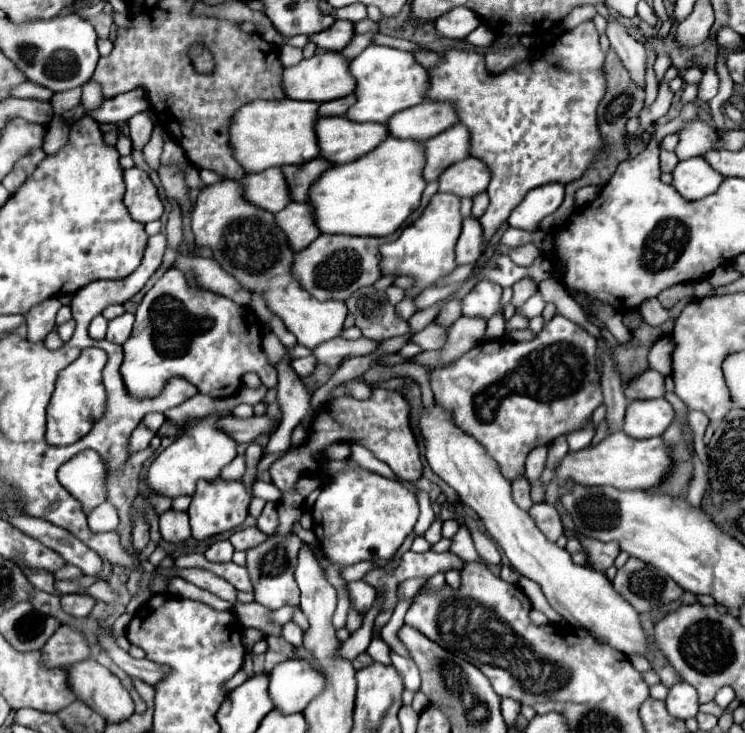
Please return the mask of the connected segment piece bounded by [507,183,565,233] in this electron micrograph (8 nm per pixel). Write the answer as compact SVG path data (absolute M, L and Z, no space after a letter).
M561 183L535 187L527 191L523 201L511 211L507 223L523 231L531 231L531 233L539 231L541 229L539 223L547 215L557 211L557 207L563 203L563 197L565 197L565 187Z

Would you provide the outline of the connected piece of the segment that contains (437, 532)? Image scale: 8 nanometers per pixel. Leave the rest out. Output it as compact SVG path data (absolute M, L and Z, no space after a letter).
M436 519L426 531L424 537L429 541L429 543L431 543L431 545L438 543L442 539L442 524L442 520Z

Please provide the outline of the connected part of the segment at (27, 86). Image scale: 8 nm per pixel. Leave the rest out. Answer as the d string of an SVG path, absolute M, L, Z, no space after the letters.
M25 81L25 83L17 85L17 87L13 87L9 95L13 95L13 97L35 97L35 95L37 95L37 91L39 91L39 89L37 89L37 85L35 85L35 83Z

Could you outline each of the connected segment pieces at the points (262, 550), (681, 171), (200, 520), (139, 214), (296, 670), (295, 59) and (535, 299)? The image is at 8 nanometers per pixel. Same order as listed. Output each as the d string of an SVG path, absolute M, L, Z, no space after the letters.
M287 533L287 535L271 535L259 547L251 547L247 551L245 567L249 571L257 603L269 609L279 609L283 605L299 605L299 587L293 575L297 569L301 547L303 541L295 533Z
M703 157L679 161L673 171L673 187L689 201L715 193L723 181L725 177L715 171Z
M201 479L197 483L197 489L193 493L193 501L189 505L189 519L191 519L191 531L195 539L207 539L231 529L237 529L245 517L247 517L247 507L249 507L251 495L245 487L245 483L239 481L225 481L225 479L213 479L213 481L205 481Z
M137 167L125 171L125 207L139 223L149 223L161 217L163 203L157 195L157 187L149 175Z
M289 659L269 673L269 697L283 715L299 713L323 689L323 675L301 659Z
M285 45L285 47L279 49L279 59L281 59L283 67L291 67L291 65L295 65L295 63L299 63L303 59L303 53L297 47Z
M537 293L537 295L529 297L521 307L517 307L517 309L515 309L515 313L523 315L523 317L527 317L527 319L533 319L535 315L541 315L543 307L545 307L545 301L543 301L543 299L541 299L541 295Z

